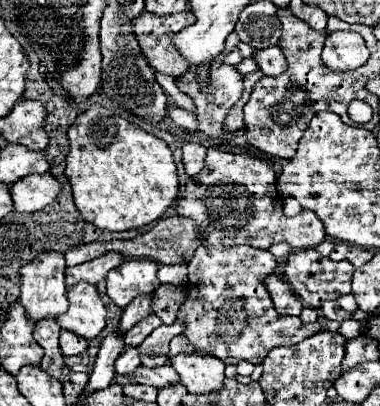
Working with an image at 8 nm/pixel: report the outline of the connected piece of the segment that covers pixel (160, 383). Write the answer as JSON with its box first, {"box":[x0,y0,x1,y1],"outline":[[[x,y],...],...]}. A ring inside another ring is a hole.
{"box":[115,365,179,389],"outline":[[[139,365],[131,375],[127,375],[127,377],[125,375],[117,375],[115,377],[115,383],[119,383],[119,385],[145,383],[145,385],[153,385],[157,389],[173,385],[177,381],[179,381],[179,375],[171,365],[161,365],[161,367],[153,367],[153,369],[147,369],[143,365]]]}

